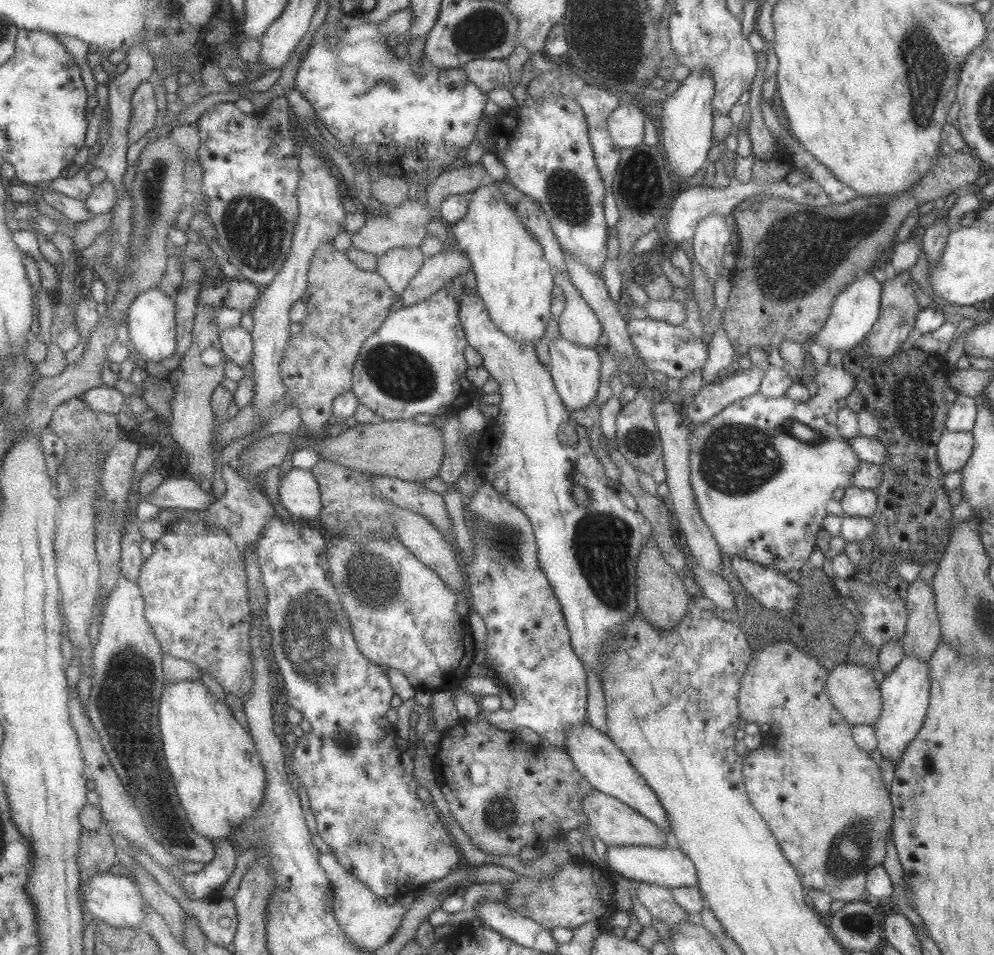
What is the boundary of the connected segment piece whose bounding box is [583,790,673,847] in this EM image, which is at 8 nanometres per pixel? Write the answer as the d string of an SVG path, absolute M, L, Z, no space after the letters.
M593 790L591 794L587 794L583 804L587 810L588 820L593 829L594 838L599 838L608 846L652 846L666 847L673 845L671 837L658 828L654 822L642 816L635 807L628 806L618 798L613 798L611 795L603 794L598 790Z

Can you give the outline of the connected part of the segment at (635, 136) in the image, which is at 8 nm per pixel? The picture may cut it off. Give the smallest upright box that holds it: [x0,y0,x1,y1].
[607,103,646,149]

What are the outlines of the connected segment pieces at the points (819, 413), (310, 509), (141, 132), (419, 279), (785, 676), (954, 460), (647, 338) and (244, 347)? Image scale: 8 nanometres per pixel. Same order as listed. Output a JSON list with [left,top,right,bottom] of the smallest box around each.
[[690,361,862,572],[280,466,324,524],[130,81,160,145],[402,248,475,307],[738,642,894,902],[937,431,974,473],[627,317,709,380],[221,325,255,368]]

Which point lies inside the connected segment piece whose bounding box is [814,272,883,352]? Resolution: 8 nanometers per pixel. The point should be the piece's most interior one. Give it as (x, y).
(856, 309)

